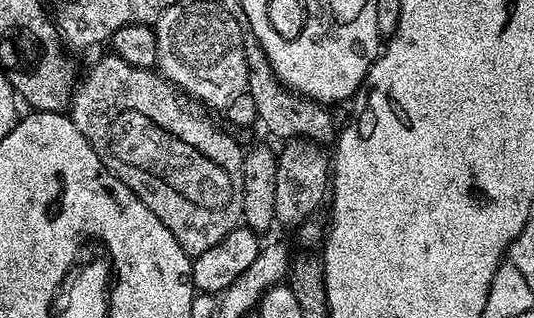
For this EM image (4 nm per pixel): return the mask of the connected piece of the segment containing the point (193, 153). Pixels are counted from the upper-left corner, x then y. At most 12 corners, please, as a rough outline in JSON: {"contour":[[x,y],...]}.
{"contour":[[106,53],[67,114],[190,257],[242,222],[225,167],[155,119],[178,88]]}

